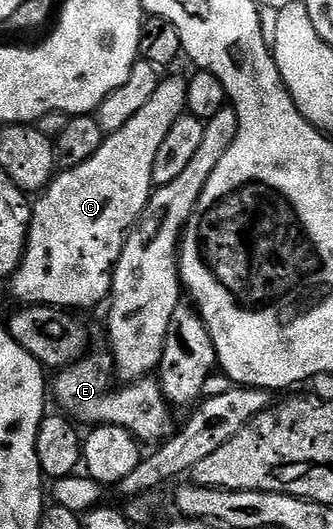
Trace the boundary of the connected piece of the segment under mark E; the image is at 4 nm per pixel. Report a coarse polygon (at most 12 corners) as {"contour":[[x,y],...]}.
{"contour":[[107,352],[56,377],[63,412],[113,425],[141,443],[172,436],[173,406],[159,380],[112,389]]}

